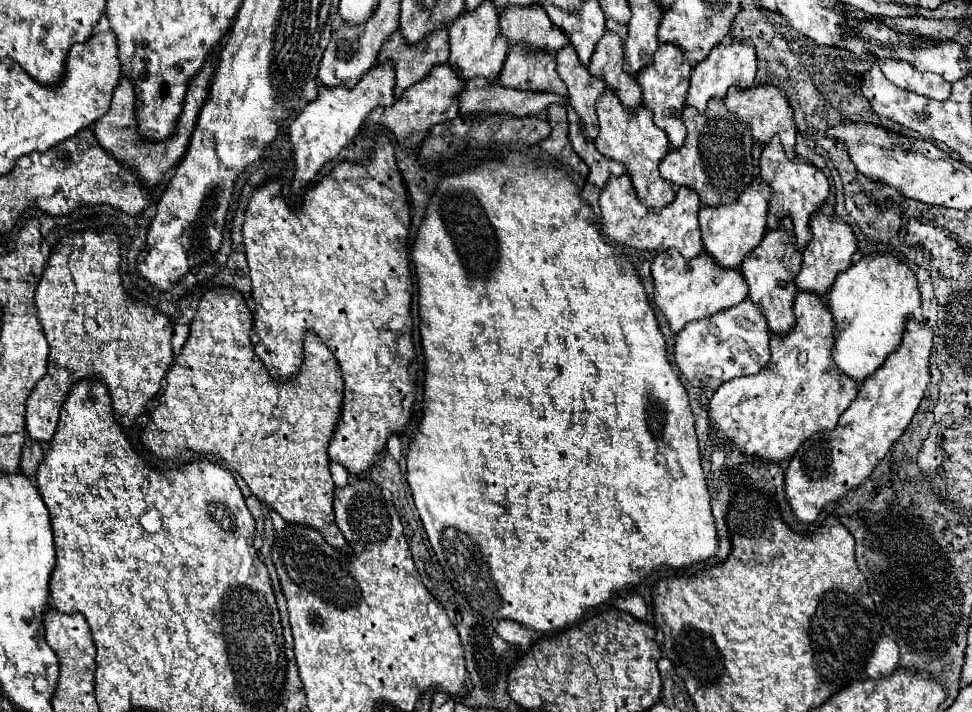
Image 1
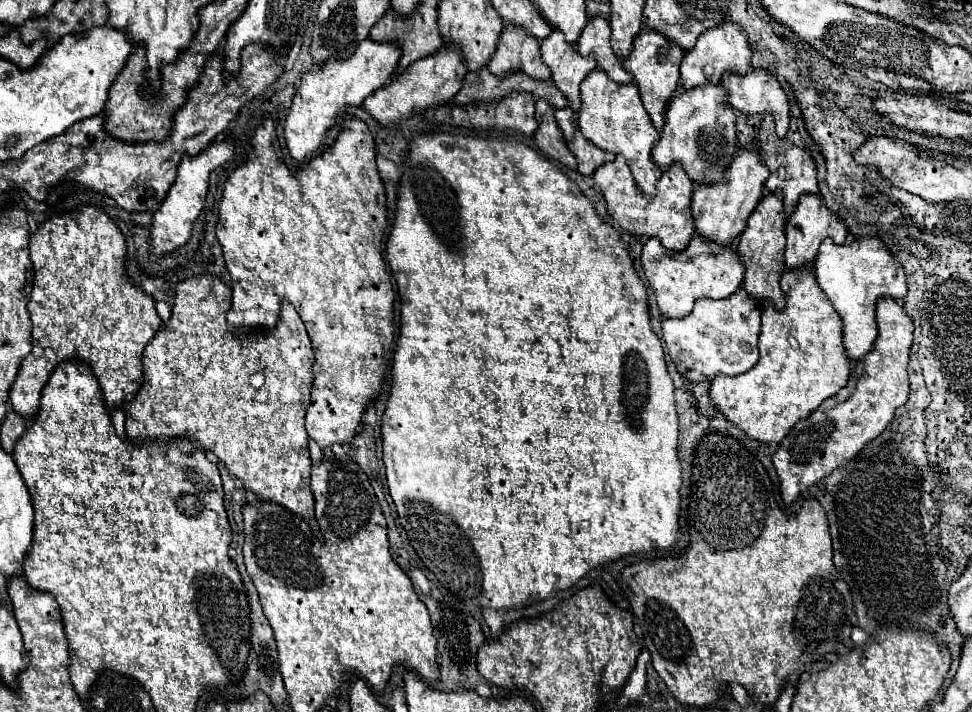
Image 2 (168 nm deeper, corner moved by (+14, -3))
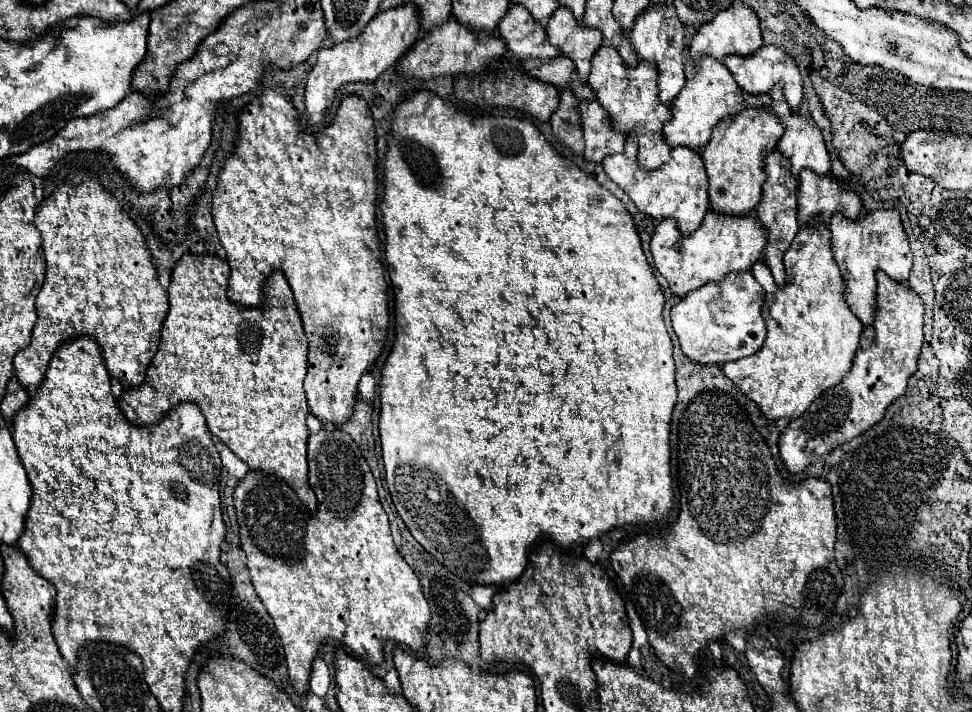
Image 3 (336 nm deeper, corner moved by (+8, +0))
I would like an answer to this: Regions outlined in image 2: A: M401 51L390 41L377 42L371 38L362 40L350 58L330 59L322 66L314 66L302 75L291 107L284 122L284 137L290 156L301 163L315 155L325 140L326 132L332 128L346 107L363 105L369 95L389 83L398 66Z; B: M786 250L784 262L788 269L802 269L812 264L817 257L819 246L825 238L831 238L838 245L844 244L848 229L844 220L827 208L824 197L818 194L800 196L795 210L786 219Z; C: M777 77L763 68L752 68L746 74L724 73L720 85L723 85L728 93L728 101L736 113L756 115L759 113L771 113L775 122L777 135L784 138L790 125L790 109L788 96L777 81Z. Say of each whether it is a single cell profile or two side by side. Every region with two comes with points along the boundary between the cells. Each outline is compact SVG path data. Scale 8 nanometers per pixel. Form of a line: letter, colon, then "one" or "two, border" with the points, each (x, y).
A: one
B: one
C: one

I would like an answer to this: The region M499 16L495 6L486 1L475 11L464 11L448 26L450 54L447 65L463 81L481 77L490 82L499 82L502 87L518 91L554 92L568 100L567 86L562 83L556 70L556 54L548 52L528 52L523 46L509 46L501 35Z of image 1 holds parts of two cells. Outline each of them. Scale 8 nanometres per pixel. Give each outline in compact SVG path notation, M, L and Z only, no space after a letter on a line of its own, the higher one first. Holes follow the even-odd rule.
M486 1L475 11L464 11L451 26L448 26L450 54L447 65L463 81L481 77L490 80L490 82L498 82L501 68L510 47L508 41L501 35L499 16L495 6L490 1Z
M510 46L498 82L518 91L554 92L568 100L568 89L557 73L554 53L528 52L523 46Z

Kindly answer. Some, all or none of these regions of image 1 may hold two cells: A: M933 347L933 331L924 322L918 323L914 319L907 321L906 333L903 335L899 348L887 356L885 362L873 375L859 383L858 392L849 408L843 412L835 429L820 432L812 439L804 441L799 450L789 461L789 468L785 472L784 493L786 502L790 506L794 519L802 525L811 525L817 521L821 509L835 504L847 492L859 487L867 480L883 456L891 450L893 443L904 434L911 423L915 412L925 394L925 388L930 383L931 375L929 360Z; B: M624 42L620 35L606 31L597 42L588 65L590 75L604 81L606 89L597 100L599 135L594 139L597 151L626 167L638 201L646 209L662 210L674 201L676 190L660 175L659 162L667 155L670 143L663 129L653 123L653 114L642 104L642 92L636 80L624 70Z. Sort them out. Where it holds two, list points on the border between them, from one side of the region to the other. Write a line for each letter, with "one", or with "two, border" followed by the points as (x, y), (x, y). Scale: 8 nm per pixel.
A: one
B: two, border (606, 88), (630, 112), (636, 110), (641, 103)

